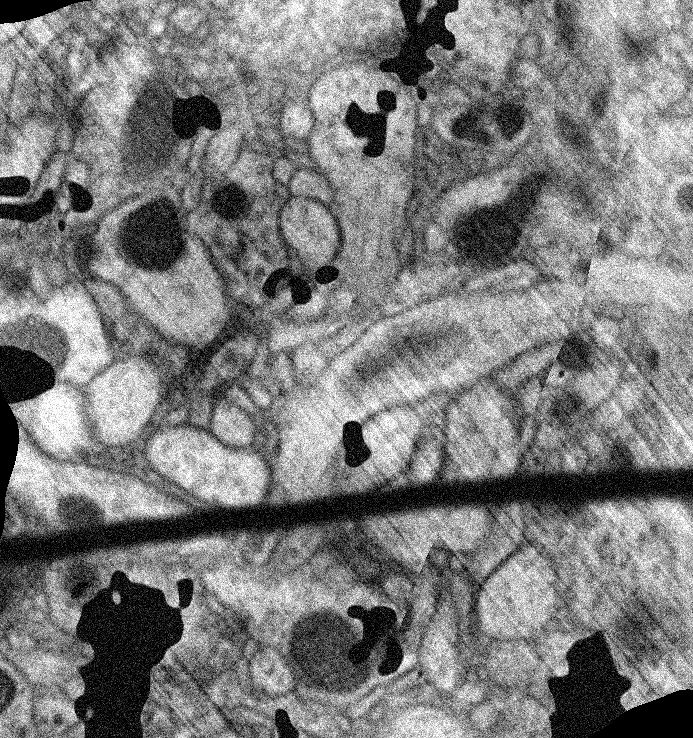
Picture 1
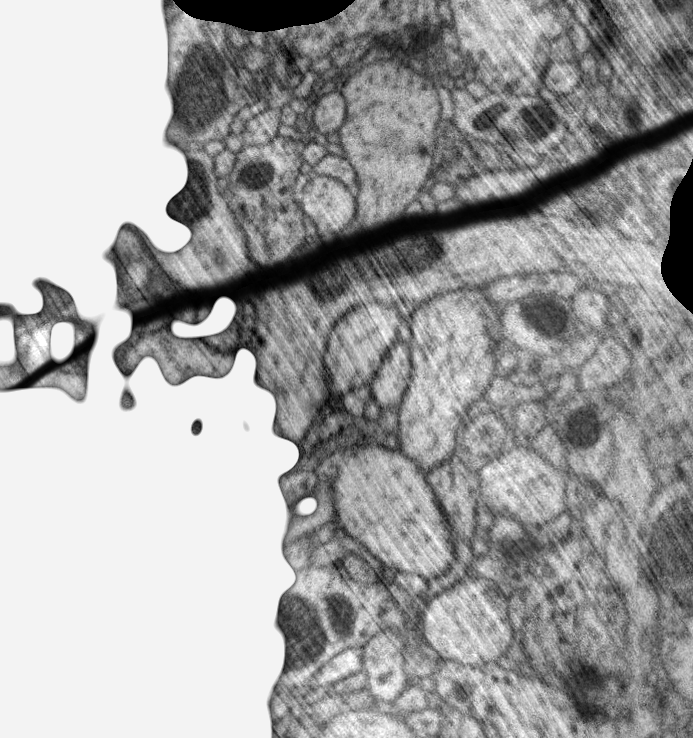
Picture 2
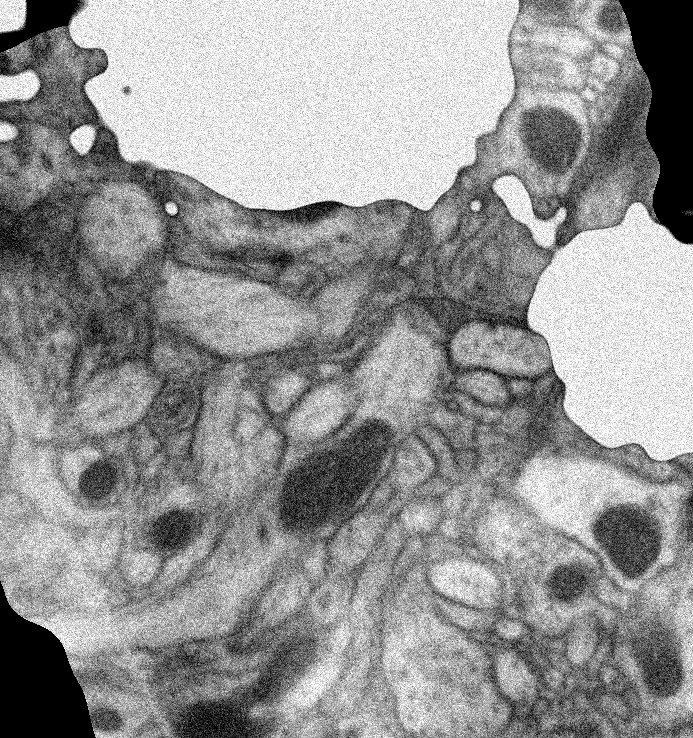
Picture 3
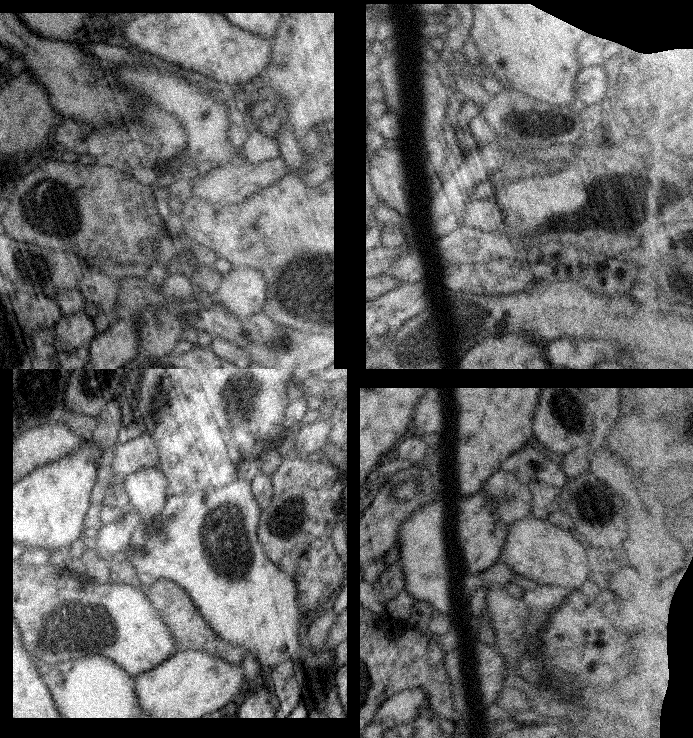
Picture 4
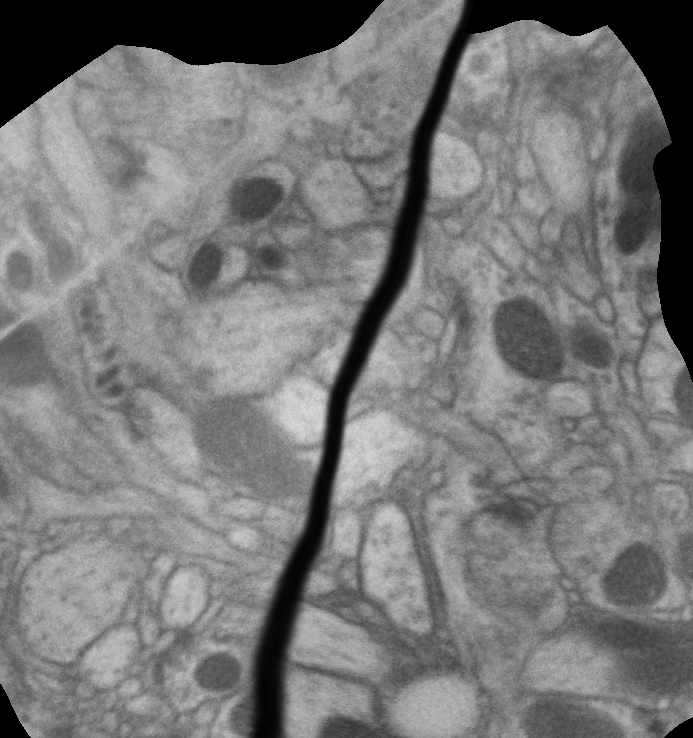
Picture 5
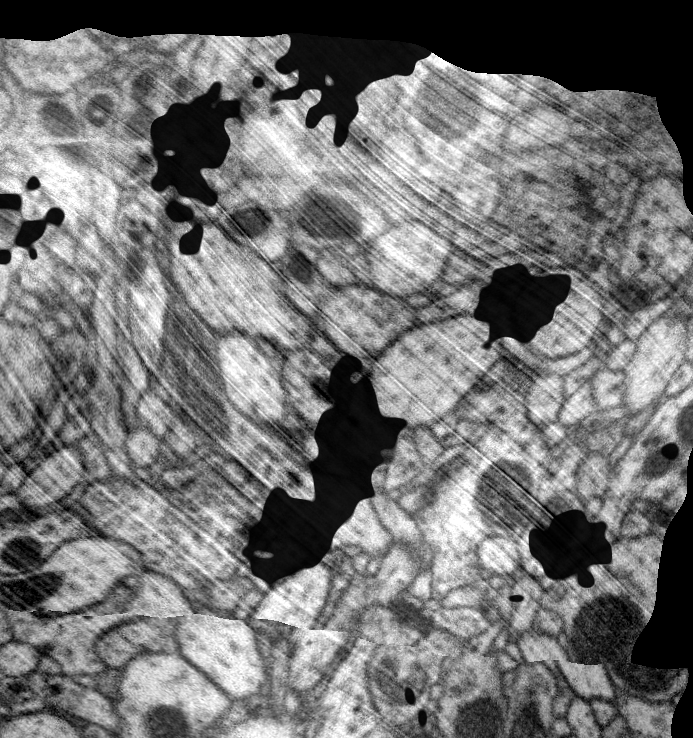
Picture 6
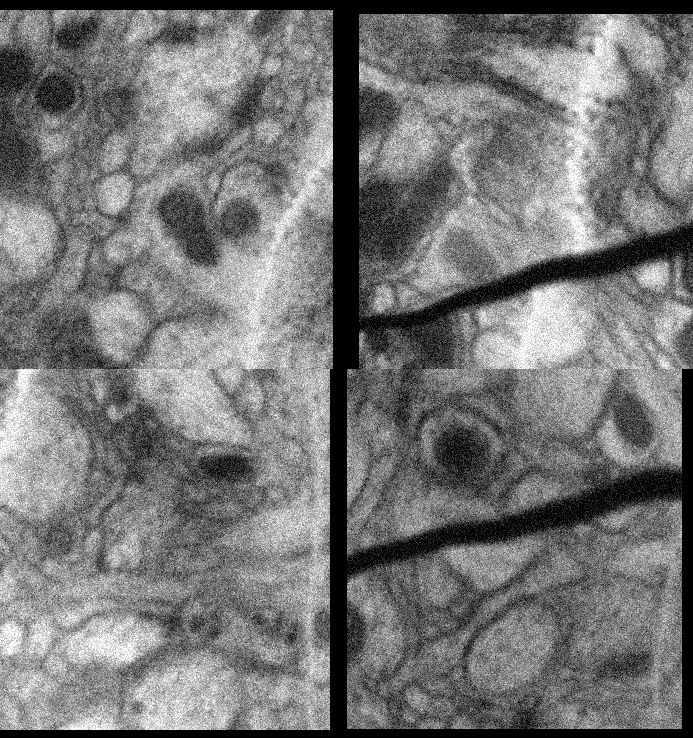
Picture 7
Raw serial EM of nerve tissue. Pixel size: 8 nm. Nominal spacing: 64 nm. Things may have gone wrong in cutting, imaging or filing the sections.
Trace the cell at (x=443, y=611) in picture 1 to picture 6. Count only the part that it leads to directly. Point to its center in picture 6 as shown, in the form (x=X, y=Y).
(x=608, y=387)

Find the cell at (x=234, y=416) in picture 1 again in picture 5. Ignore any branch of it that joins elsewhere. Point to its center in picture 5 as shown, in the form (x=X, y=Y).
(x=345, y=545)

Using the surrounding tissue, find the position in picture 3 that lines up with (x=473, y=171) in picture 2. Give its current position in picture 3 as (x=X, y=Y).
(x=347, y=680)

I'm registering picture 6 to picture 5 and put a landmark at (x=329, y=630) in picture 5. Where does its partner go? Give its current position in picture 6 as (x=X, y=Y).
(x=237, y=650)

